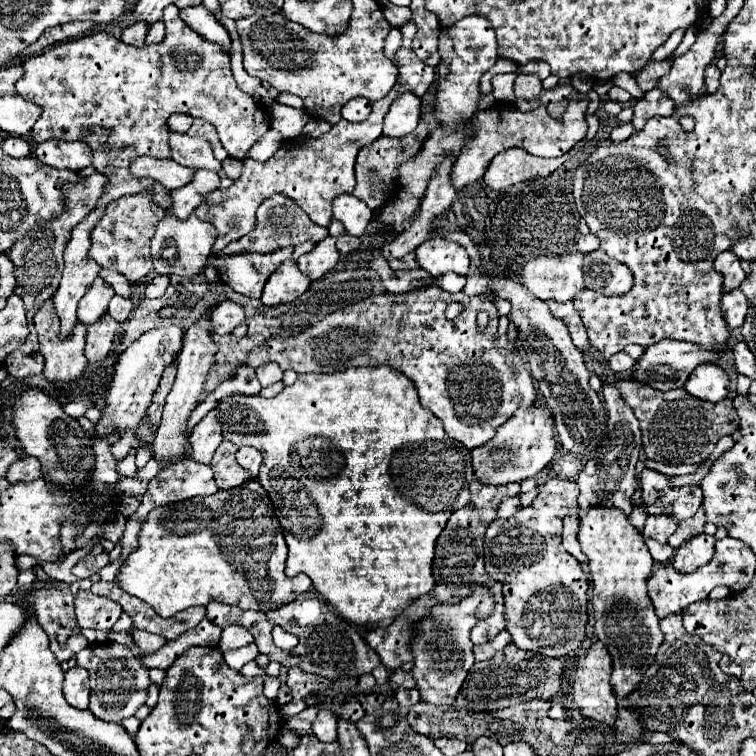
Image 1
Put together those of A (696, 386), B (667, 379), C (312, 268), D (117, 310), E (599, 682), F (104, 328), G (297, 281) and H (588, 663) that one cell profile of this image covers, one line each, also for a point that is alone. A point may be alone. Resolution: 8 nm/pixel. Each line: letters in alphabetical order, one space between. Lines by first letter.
A
B
C
D
E H
F
G

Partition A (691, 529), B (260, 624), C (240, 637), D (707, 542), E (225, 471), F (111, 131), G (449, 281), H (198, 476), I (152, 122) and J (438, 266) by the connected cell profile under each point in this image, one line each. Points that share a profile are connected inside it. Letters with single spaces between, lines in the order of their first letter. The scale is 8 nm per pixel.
A
B
C
D
E
F I
G
H
J

